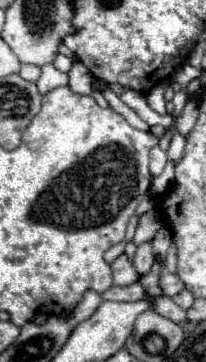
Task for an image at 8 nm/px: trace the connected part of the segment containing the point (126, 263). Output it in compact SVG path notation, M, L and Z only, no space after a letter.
M120 254L112 262L112 272L114 272L114 284L116 286L128 286L128 284L138 282L138 272L126 254Z

